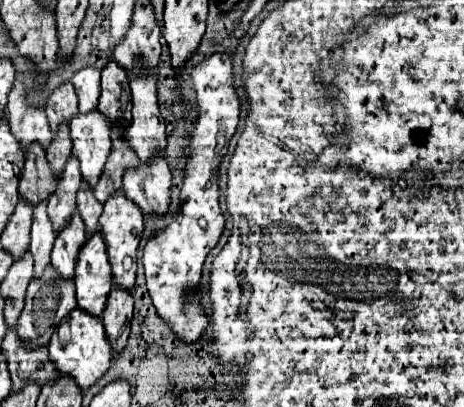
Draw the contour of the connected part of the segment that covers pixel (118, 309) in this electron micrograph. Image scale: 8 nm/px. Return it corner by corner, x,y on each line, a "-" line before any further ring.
112,288
106,300
106,308
102,312
102,322
114,354
118,354
126,346
126,340
130,334
132,306
134,306
134,300
130,292
126,292
124,288

